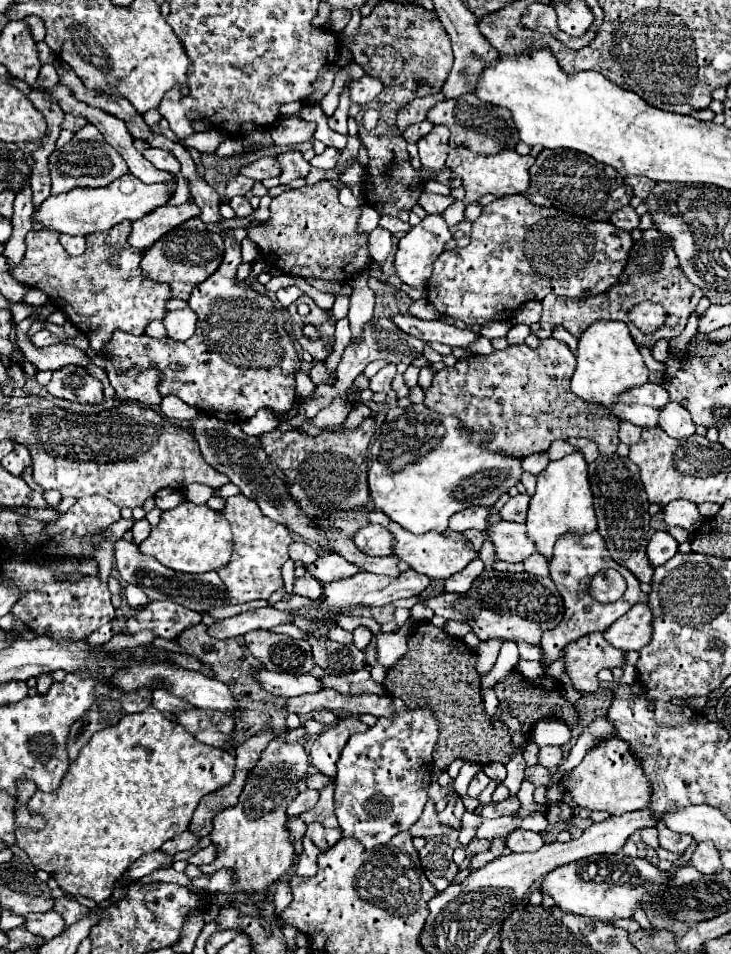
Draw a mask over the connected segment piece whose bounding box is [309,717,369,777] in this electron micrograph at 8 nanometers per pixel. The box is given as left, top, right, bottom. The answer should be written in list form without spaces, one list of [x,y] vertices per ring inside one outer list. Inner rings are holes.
[[[343,717],[339,719],[333,727],[325,729],[313,743],[311,747],[311,763],[329,777],[335,777],[337,769],[335,763],[339,761],[339,755],[345,747],[345,743],[349,741],[349,737],[353,733],[363,733],[369,727],[365,723],[361,723],[357,717]]]

